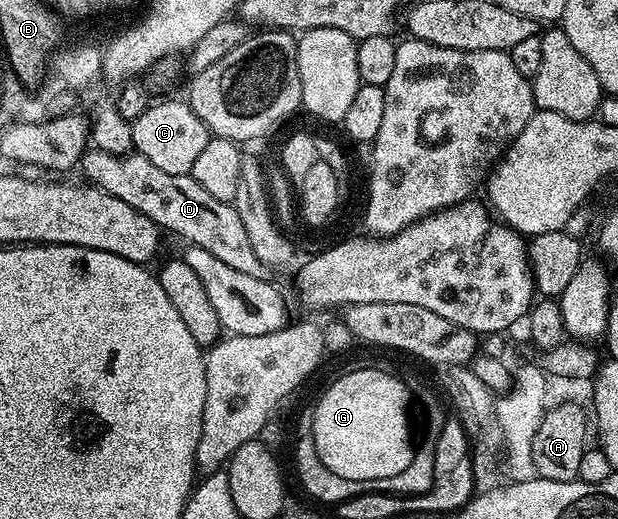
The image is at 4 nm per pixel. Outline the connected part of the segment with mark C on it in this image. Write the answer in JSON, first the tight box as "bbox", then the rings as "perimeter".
{"bbox":[131,99,211,175],"perimeter":[[[169,99],[166,103],[155,102],[149,105],[138,119],[131,123],[133,128],[133,151],[147,157],[151,165],[163,169],[163,173],[172,175],[190,174],[199,153],[207,146],[211,132],[199,117],[190,109],[188,102]]]}

